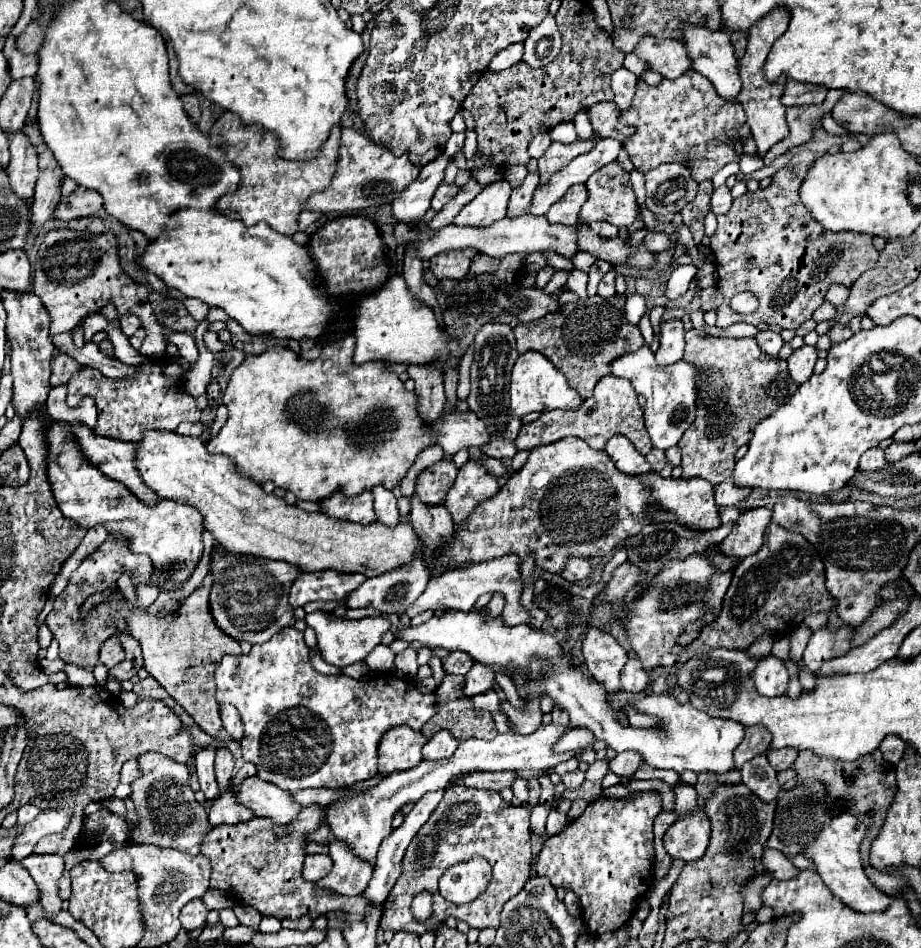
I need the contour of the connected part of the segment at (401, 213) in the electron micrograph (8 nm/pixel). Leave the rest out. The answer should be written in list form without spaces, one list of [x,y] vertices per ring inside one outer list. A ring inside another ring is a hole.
[[[438,155],[438,159],[424,165],[420,175],[394,199],[392,217],[396,221],[418,223],[424,217],[424,213],[430,209],[430,199],[438,183],[444,179],[446,163],[448,163],[448,157]]]

